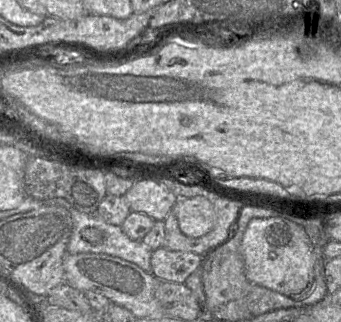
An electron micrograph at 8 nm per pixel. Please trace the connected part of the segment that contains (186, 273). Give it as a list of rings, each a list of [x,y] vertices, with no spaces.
[[[164,247],[153,250],[151,273],[158,280],[185,283],[202,265],[202,255],[189,251],[172,251]]]

